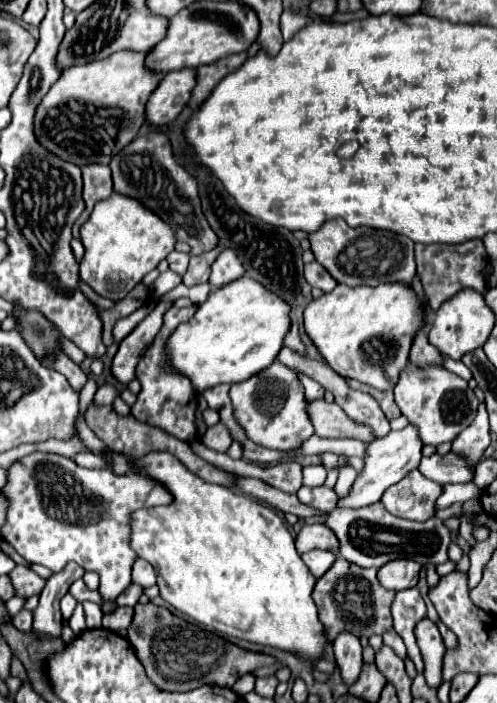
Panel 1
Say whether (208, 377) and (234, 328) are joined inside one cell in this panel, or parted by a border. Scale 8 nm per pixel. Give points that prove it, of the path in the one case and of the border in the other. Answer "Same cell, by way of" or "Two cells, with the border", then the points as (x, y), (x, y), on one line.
Same cell, by way of (208, 374)

